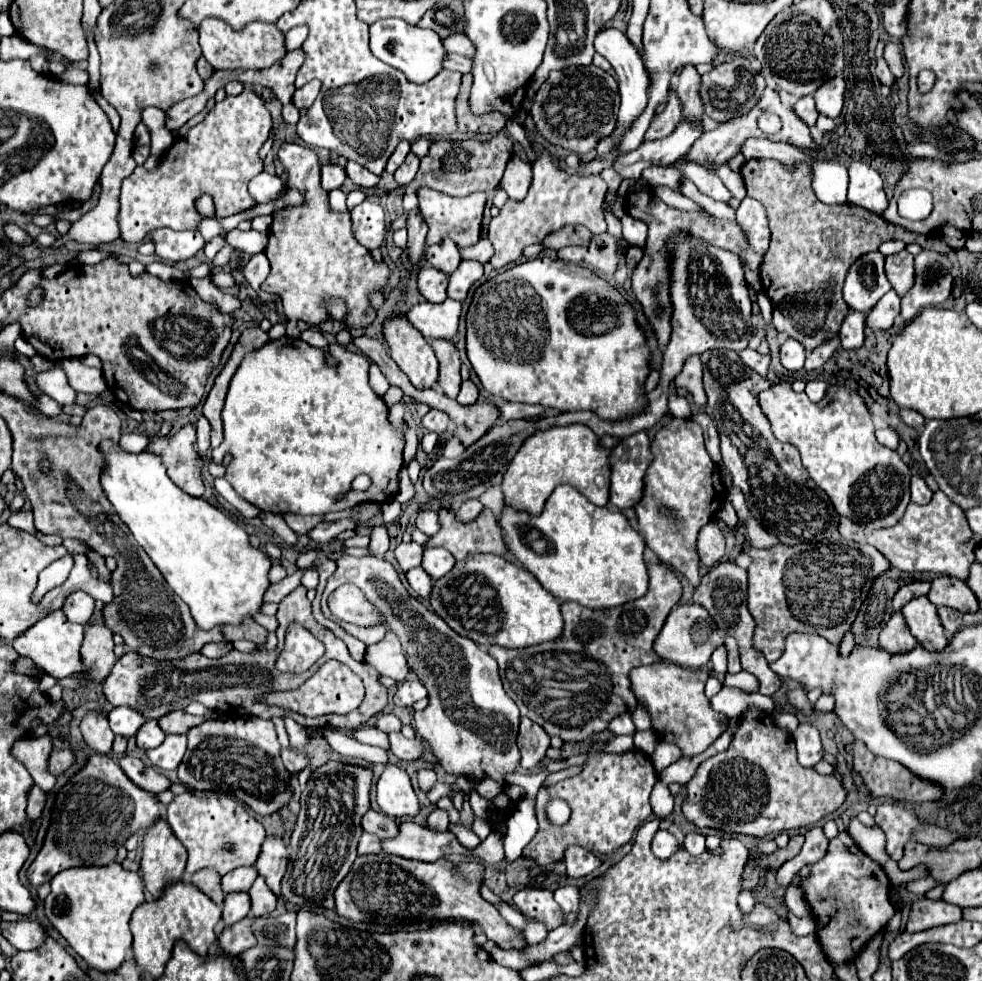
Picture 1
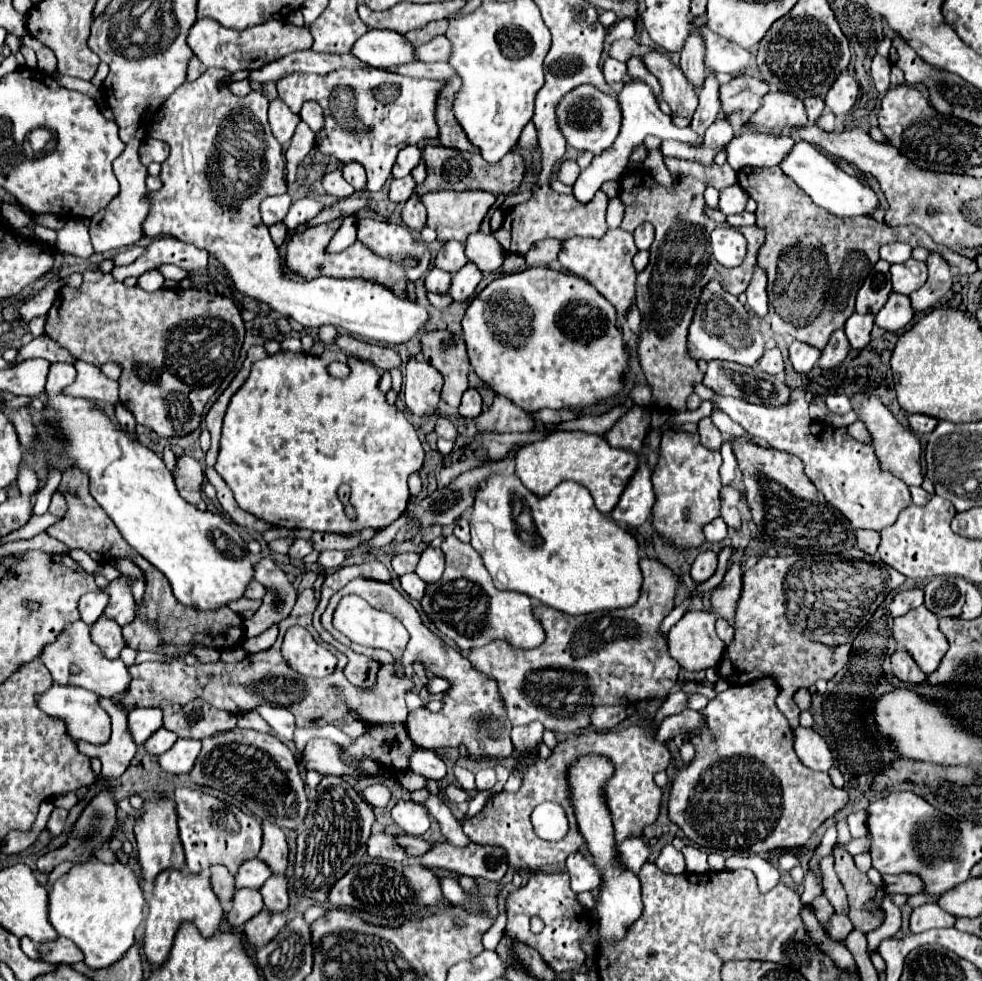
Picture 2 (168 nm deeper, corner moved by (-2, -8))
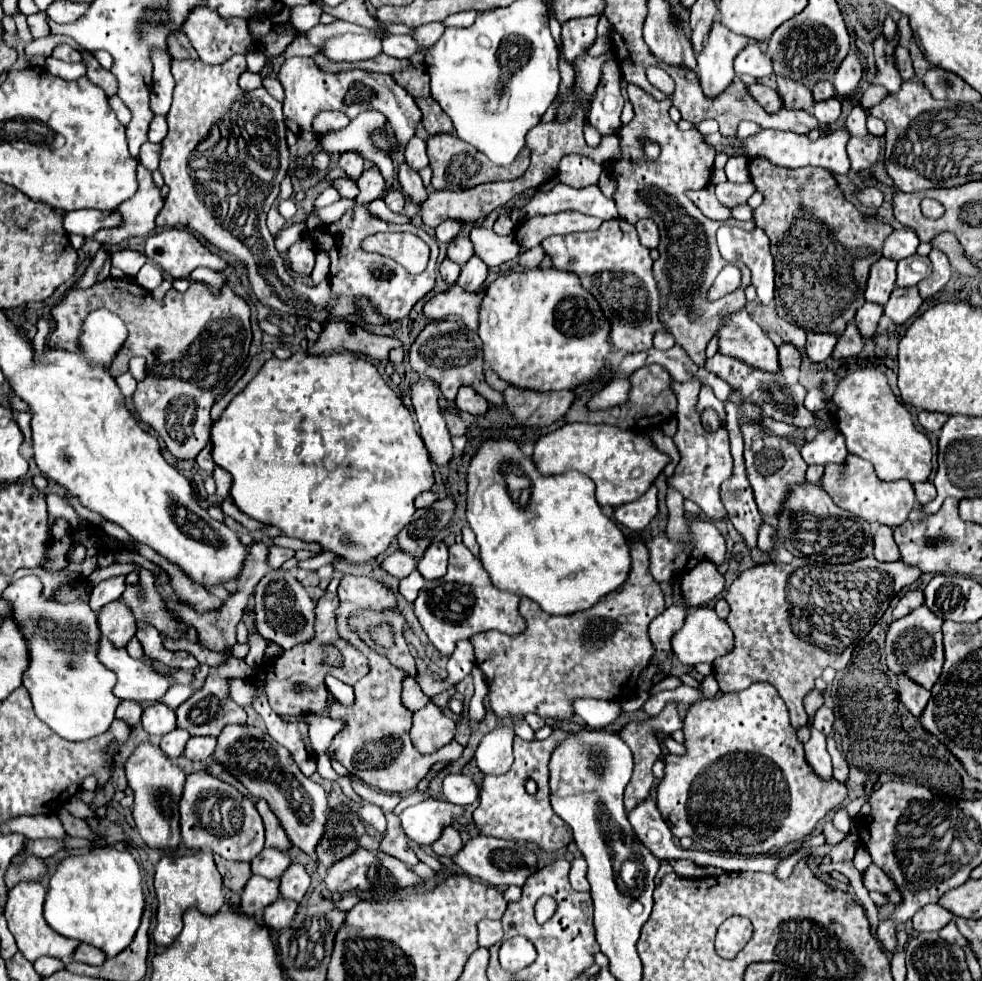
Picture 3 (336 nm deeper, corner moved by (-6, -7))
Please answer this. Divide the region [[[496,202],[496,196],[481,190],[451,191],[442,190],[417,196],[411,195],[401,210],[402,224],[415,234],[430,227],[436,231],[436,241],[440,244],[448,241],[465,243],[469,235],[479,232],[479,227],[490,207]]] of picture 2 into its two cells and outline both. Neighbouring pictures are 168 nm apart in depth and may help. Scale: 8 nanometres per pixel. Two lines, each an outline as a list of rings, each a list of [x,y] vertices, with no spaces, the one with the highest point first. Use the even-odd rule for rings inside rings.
[[[442,190],[419,196],[427,212],[426,227],[436,231],[436,241],[440,244],[448,241],[465,243],[469,235],[479,232],[479,227],[490,207],[496,202],[496,196],[481,190],[451,191]]]
[[[417,194],[411,195],[409,200],[402,206],[402,224],[407,226],[407,228],[412,230],[415,234],[419,234],[427,224],[426,207],[424,207],[423,203],[420,203],[419,196],[417,196]]]

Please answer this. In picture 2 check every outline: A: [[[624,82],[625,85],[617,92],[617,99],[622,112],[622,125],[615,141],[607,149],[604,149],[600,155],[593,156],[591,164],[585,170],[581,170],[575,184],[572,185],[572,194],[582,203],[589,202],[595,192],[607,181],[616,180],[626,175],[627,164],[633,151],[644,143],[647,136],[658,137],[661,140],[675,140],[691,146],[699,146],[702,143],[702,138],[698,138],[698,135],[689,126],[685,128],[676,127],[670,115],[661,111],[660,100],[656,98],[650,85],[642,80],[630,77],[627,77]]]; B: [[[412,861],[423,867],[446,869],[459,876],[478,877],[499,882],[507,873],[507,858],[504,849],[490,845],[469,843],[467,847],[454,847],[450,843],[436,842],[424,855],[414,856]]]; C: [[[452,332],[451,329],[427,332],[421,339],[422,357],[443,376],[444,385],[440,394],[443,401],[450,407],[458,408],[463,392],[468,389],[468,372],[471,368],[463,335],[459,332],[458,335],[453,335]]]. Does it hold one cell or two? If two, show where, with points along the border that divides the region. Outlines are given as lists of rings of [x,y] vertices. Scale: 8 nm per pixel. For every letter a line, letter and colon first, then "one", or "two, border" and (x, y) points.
A: one
B: one
C: one

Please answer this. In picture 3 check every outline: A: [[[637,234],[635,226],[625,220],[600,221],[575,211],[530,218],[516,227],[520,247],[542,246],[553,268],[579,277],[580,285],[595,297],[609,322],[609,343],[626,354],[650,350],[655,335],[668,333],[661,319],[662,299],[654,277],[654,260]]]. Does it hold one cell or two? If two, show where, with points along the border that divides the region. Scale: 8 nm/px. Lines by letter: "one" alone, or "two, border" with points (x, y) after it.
A: two, border (602, 221), (600, 226), (594, 230), (553, 234), (546, 237), (540, 244)

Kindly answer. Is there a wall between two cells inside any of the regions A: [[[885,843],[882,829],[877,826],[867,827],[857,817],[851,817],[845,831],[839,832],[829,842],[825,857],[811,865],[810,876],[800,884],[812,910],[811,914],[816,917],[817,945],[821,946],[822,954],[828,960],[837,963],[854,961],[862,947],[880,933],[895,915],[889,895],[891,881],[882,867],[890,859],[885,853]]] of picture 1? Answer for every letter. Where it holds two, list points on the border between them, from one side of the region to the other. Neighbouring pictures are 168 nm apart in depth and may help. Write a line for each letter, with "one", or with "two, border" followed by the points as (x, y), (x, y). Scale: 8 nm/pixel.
A: two, border (845, 830), (852, 840), (881, 866)

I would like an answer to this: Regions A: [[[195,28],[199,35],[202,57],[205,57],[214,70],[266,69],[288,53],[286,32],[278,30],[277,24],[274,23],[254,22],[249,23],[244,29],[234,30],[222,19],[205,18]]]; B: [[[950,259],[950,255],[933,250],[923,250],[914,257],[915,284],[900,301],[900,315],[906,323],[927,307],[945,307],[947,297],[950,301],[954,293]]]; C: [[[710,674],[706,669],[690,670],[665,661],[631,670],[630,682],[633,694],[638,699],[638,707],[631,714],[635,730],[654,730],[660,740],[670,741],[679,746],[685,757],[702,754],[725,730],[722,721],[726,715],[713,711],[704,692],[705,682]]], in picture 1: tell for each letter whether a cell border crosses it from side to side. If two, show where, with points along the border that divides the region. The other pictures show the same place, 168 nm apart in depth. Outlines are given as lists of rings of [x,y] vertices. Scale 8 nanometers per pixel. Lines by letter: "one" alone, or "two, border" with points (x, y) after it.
A: one
B: one
C: two, border (638, 704), (648, 712), (653, 729)

